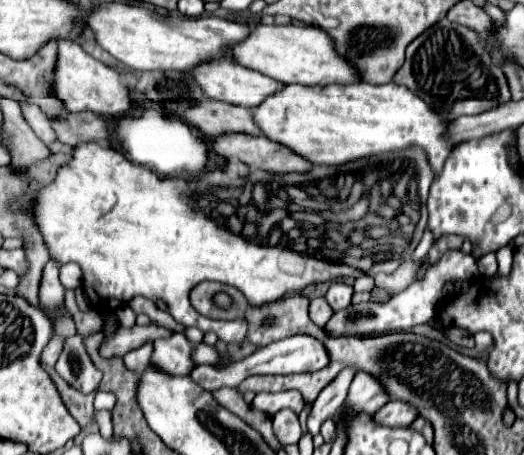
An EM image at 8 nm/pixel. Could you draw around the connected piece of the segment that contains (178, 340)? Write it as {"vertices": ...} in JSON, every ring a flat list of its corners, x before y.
{"vertices":[[172,333,168,339,158,339,154,341,154,351,152,351,152,365,156,369,164,369,164,373,170,373,174,377,178,375,188,375,192,371,192,361,190,361,190,351,192,343,186,339,184,333]]}

